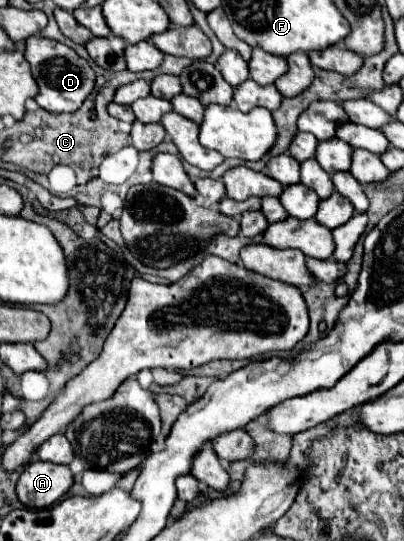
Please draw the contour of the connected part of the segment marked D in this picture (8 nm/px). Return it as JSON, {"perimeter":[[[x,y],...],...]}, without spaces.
{"perimeter":[[[28,37],[24,57],[30,63],[32,75],[38,83],[38,95],[34,101],[50,113],[74,113],[94,89],[94,71],[90,69],[90,63],[74,49],[58,41],[46,37]]]}

